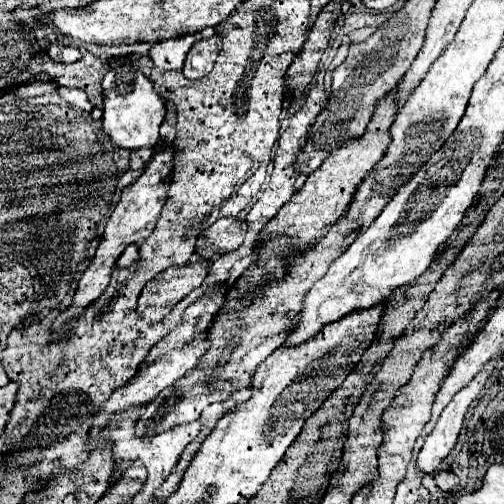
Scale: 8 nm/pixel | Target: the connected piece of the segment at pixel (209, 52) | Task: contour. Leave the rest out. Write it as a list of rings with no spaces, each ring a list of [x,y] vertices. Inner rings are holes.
[[[212,35],[210,39],[198,41],[196,45],[192,45],[192,49],[188,51],[186,63],[184,63],[184,77],[186,79],[200,79],[204,75],[208,75],[214,67],[214,61],[218,57],[222,49],[222,39],[218,35]]]

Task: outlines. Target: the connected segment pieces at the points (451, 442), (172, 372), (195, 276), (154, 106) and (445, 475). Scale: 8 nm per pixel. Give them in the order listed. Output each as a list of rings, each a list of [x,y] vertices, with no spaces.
[[[490,361],[488,369],[484,369],[484,373],[480,373],[480,377],[476,377],[476,381],[472,381],[472,385],[468,385],[464,391],[456,393],[452,403],[448,403],[448,407],[442,411],[434,431],[426,437],[426,443],[416,457],[416,467],[422,473],[426,473],[426,475],[434,473],[438,469],[440,461],[454,449],[456,439],[462,429],[464,413],[466,413],[468,405],[472,403],[472,399],[482,391],[482,387],[484,387],[486,379],[490,377],[490,373],[494,371],[494,367],[496,367],[496,361]]]
[[[202,335],[200,341],[186,343],[184,347],[172,349],[172,351],[168,351],[168,353],[156,357],[154,363],[150,363],[148,367],[140,369],[140,371],[136,373],[136,377],[132,377],[132,381],[128,381],[124,387],[120,387],[120,389],[116,389],[116,391],[112,393],[112,397],[110,397],[108,403],[104,405],[104,411],[106,411],[108,415],[112,415],[112,413],[124,411],[124,409],[126,409],[128,405],[132,405],[132,403],[148,403],[148,401],[152,401],[152,397],[156,397],[162,389],[166,389],[168,385],[176,383],[180,377],[188,375],[188,373],[198,365],[198,359],[208,351],[208,347],[210,347],[208,335]]]
[[[198,257],[194,263],[186,263],[180,267],[170,267],[150,279],[146,289],[140,293],[138,299],[138,313],[146,321],[160,321],[164,319],[172,307],[182,301],[192,289],[200,287],[208,275],[212,261]]]
[[[122,65],[106,73],[104,77],[104,131],[110,135],[112,143],[122,149],[142,149],[154,147],[160,141],[158,129],[166,115],[164,99],[154,91],[152,81],[134,65]]]
[[[438,471],[434,475],[436,479],[436,485],[442,489],[442,491],[452,491],[456,485],[458,485],[458,477],[452,473],[452,471]]]

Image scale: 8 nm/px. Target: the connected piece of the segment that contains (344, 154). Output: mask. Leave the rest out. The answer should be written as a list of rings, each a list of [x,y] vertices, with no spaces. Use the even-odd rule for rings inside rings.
[[[396,89],[390,91],[384,99],[380,99],[374,107],[372,119],[366,127],[366,133],[362,137],[356,139],[348,139],[340,149],[334,149],[332,155],[324,161],[324,165],[320,165],[320,169],[316,169],[314,173],[308,175],[304,187],[300,191],[296,191],[290,201],[286,201],[282,205],[282,209],[278,211],[278,215],[268,223],[268,227],[276,227],[276,231],[282,229],[282,237],[276,239],[266,239],[264,245],[260,245],[256,251],[260,255],[260,265],[270,269],[274,277],[282,279],[286,275],[286,263],[282,259],[276,257],[276,249],[280,245],[298,245],[298,247],[306,247],[306,245],[314,245],[316,237],[326,235],[326,231],[346,213],[352,195],[356,191],[356,187],[364,181],[364,177],[374,169],[374,165],[384,157],[392,137],[390,137],[390,125],[394,123],[394,117],[400,109],[398,101],[396,101]]]

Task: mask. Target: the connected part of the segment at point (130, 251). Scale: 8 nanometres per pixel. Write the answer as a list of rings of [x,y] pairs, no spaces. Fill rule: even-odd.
[[[128,245],[126,251],[124,251],[124,253],[120,255],[120,259],[118,259],[118,267],[132,265],[136,259],[138,259],[138,247],[136,247],[136,245]]]

